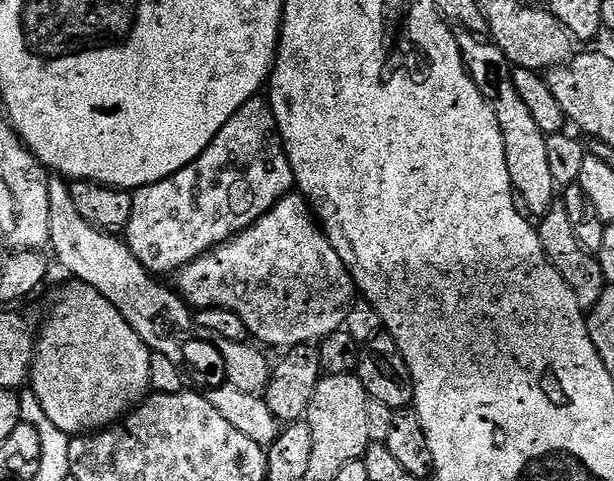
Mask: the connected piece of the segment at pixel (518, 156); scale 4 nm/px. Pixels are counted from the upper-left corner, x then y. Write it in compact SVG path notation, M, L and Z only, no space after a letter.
M459 30L457 37L459 50L463 53L463 62L467 65L472 80L475 81L480 92L487 97L487 101L494 105L497 124L505 140L505 156L509 164L512 183L516 187L527 188L523 186L531 186L535 178L539 178L545 193L556 193L557 187L553 176L549 176L549 164L545 160L547 139L541 132L541 128L537 128L521 96L517 96L517 88L513 88L513 76L511 75L513 67L505 56L505 52L501 52L501 48L497 48L494 42L486 37L470 34L467 30Z

